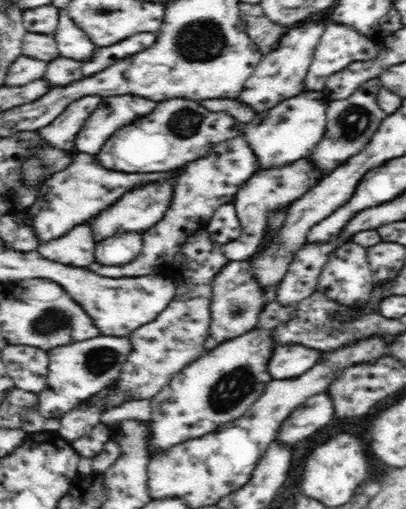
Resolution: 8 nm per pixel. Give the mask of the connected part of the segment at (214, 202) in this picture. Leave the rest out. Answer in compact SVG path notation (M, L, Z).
M242 135L217 143L205 157L189 161L183 167L177 176L169 209L165 211L161 221L157 221L157 225L145 230L143 251L133 263L125 267L105 267L93 263L87 269L103 277L143 277L161 273L161 269L173 261L177 251L181 251L181 245L187 241L188 235L197 232L197 229L206 229L215 211L222 205L232 203L239 188L259 169L261 167L257 156Z

